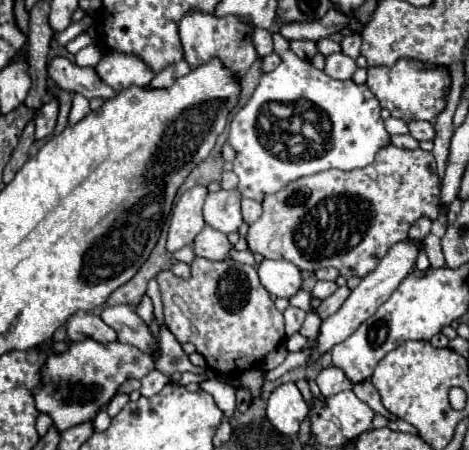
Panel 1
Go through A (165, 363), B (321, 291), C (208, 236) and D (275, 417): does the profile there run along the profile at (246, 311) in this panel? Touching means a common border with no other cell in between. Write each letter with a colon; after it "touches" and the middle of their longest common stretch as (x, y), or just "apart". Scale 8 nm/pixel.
A: touches (172, 334)
B: apart
C: touches (212, 259)
D: apart

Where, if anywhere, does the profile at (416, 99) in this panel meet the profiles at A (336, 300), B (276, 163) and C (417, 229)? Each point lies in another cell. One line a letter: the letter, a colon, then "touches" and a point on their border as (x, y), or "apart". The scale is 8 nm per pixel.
A: apart
B: touches (373, 95)
C: apart

